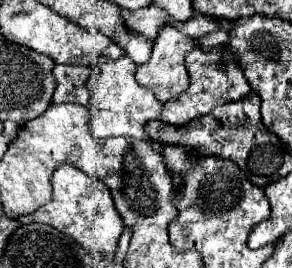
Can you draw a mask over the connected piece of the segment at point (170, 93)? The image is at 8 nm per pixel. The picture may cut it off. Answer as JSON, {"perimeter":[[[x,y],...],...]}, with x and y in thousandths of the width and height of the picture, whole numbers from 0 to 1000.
{"perimeter":[[[562,104],[562,119],[548,119],[548,134],[527,157],[527,187],[521,187],[514,224],[500,239],[473,246],[473,261],[466,261],[473,313],[514,328],[548,381],[603,366],[630,328],[644,328],[651,284],[644,284],[644,261],[637,261],[637,239],[630,239],[630,201],[651,179],[664,179],[658,142],[616,127],[603,104]]]}

